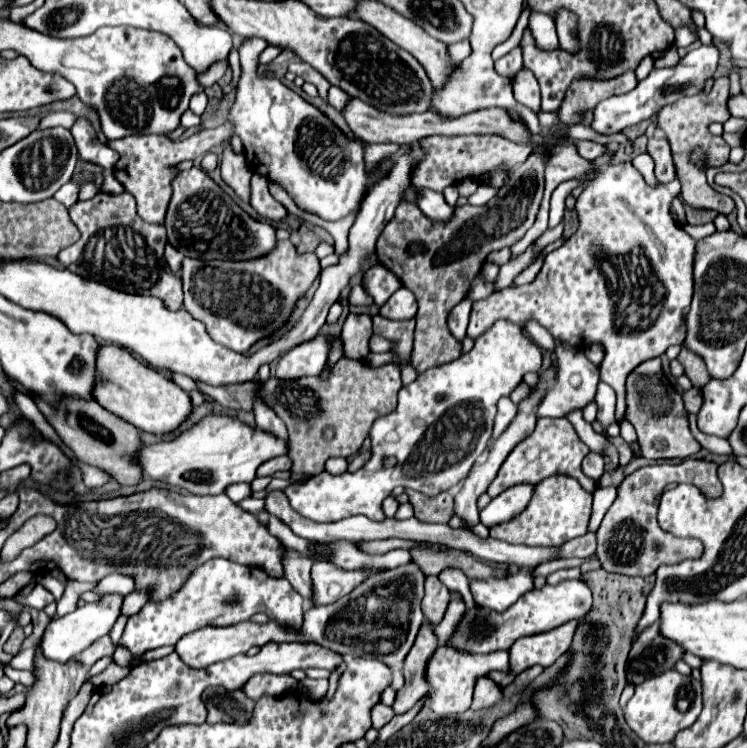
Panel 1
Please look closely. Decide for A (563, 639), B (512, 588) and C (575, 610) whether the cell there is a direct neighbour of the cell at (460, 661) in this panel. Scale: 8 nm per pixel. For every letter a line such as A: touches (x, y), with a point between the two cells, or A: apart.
A: touches (503, 671)
B: apart
C: touches (475, 652)

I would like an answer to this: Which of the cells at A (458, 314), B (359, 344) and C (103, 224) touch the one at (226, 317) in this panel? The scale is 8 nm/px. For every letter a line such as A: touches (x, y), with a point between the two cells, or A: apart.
A: apart
B: apart
C: touches (182, 289)

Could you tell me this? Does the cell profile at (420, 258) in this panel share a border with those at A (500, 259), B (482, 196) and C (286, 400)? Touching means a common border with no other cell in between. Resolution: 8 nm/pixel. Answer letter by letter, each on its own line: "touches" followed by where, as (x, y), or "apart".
A: touches (496, 250)
B: touches (482, 205)
C: touches (412, 339)

